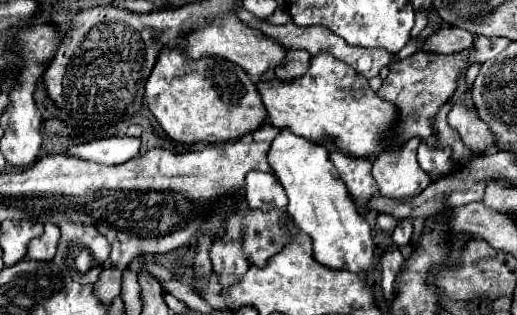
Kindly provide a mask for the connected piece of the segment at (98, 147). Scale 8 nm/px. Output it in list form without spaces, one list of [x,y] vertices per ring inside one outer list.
[[[136,137],[94,139],[88,143],[68,145],[68,149],[66,149],[66,155],[70,155],[70,157],[104,163],[104,165],[126,163],[128,159],[136,157],[138,153],[140,153],[140,139],[136,139]]]

